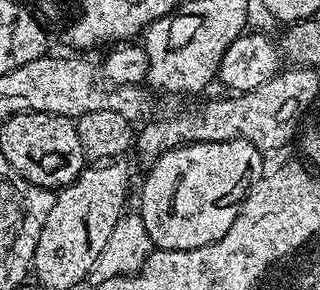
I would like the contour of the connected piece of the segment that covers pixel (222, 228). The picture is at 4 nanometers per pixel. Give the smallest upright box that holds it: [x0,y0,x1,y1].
[144,139,259,251]

